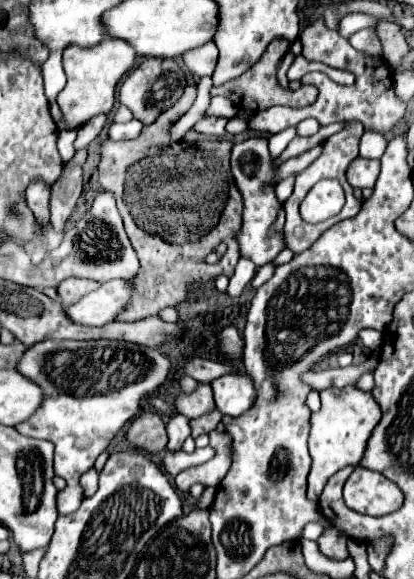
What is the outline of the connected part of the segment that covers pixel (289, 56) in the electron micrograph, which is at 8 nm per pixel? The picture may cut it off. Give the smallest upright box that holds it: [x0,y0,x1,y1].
[277,52,295,88]

